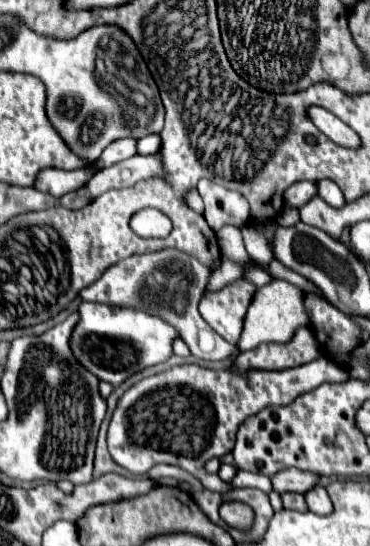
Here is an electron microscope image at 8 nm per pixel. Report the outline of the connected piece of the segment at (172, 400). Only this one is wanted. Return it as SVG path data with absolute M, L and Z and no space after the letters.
M325 356L305 366L279 372L251 370L233 374L231 370L209 370L199 364L173 366L173 372L167 370L143 378L119 398L107 432L109 454L119 466L133 474L147 474L149 468L159 462L179 466L197 476L207 490L225 494L235 488L225 484L219 476L207 474L203 464L233 450L237 428L245 418L271 404L289 404L299 394L323 382L343 380L347 380L347 372Z

